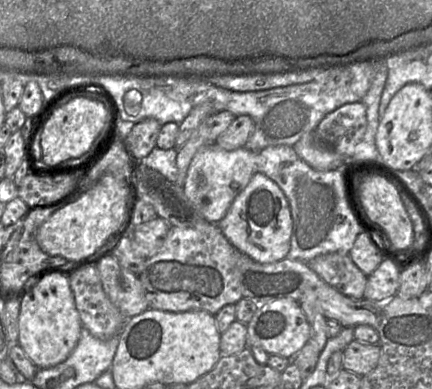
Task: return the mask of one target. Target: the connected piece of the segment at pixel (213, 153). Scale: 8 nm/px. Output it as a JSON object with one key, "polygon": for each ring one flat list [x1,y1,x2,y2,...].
{"polygon":[[214,143,204,146,195,154,187,171,183,190,204,219,218,224,224,218,234,199,258,172,256,165,258,152,245,147,226,150]]}

